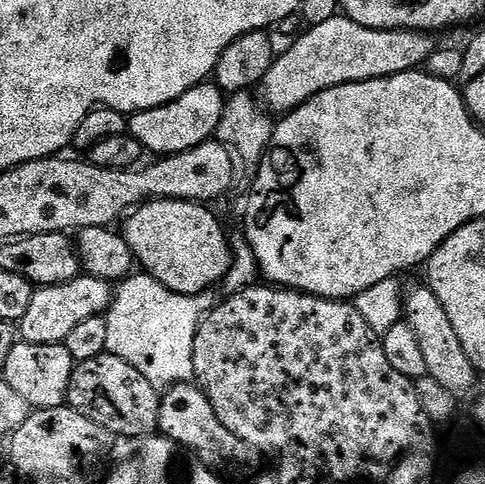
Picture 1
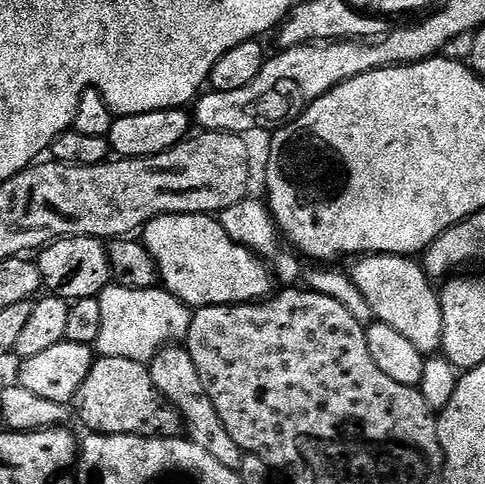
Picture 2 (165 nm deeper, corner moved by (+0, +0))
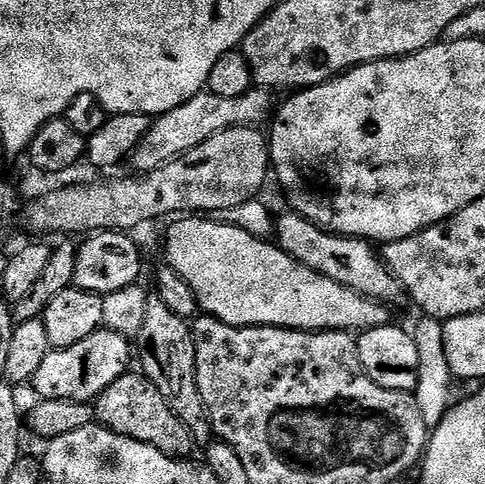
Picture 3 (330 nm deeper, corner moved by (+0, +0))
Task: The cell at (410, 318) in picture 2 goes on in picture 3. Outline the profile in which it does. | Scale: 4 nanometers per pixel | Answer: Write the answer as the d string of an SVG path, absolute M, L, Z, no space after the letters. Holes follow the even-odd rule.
M291 210L277 215L274 220L275 243L290 258L294 258L302 266L338 282L344 288L359 292L361 296L371 296L381 302L393 302L402 296L400 283L384 264L383 255L376 252L371 243L358 236L339 236L336 232L327 232L310 222L302 214Z

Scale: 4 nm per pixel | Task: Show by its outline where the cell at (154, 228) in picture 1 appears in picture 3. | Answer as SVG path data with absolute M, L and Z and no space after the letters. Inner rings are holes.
M180 218L176 225L168 232L168 241L164 244L164 252L168 255L166 260L167 267L178 270L186 282L190 282L190 290L194 290L194 296L201 313L218 318L235 328L298 328L301 332L323 332L325 330L363 330L365 328L377 328L383 324L389 323L388 316L389 305L387 303L374 300L371 296L361 296L359 292L344 288L338 282L302 266L290 254L286 254L275 243L267 239L246 234L246 230L238 230L238 226L229 224L220 224L215 218Z

